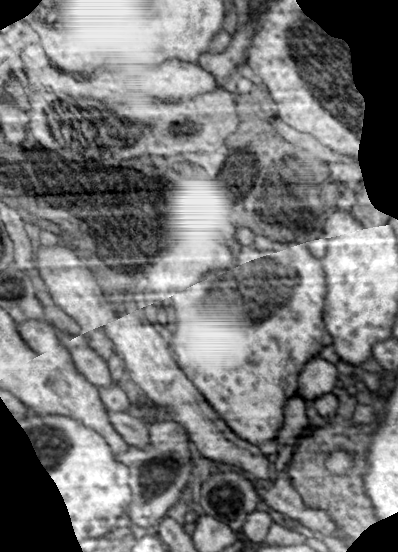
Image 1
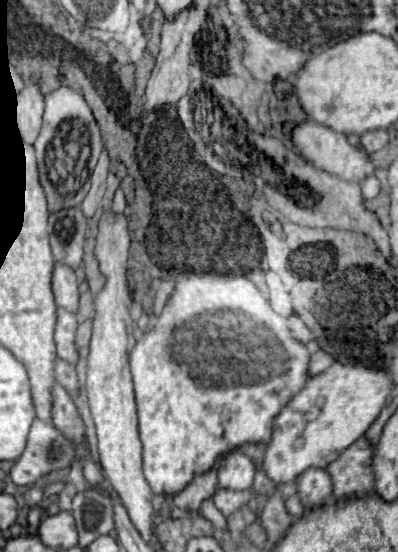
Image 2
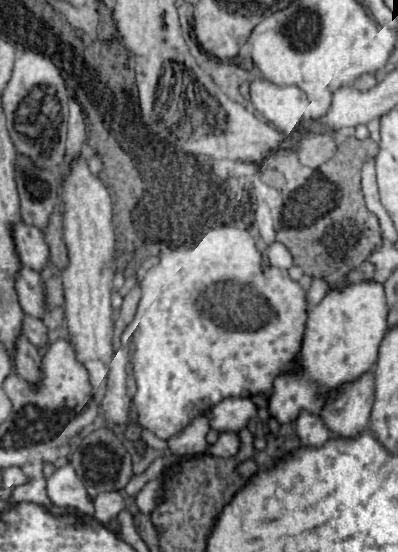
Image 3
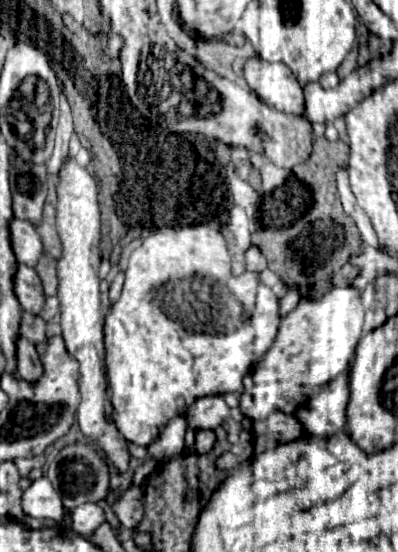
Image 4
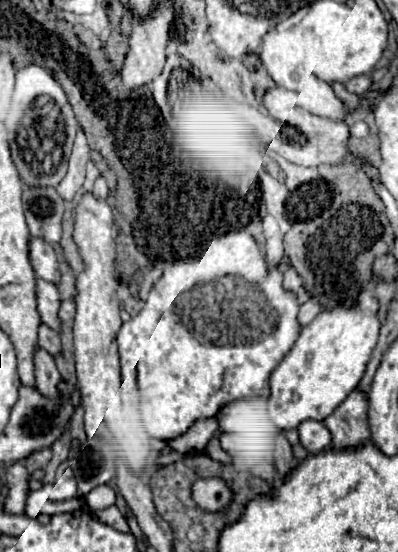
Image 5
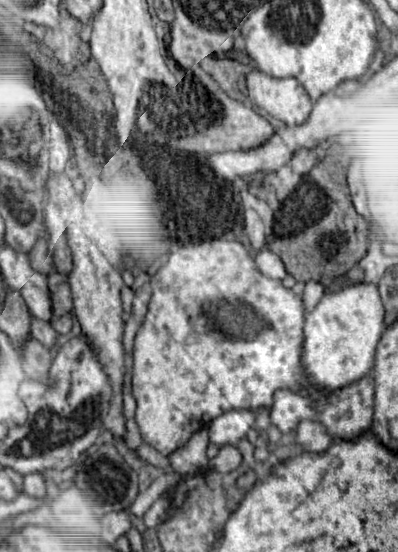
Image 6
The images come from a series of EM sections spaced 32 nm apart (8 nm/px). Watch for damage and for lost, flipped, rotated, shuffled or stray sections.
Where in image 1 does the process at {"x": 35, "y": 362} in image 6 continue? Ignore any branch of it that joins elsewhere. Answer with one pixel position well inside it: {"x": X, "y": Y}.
{"x": 136, "y": 433}

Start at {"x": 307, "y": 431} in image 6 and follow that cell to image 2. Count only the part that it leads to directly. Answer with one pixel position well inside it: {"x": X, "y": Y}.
{"x": 315, "y": 485}

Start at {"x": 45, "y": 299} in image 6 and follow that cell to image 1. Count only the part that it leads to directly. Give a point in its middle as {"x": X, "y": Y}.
{"x": 88, "y": 360}

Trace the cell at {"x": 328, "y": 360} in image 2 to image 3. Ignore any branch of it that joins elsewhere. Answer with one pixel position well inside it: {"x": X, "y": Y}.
{"x": 317, "y": 293}

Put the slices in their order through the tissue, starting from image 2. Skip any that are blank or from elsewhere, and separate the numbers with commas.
2, 5, 1, 4, 3, 6

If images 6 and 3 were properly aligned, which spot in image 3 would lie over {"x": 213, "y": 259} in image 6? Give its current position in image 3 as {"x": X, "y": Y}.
{"x": 221, "y": 245}

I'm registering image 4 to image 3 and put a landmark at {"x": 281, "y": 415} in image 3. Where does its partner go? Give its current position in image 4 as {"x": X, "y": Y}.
{"x": 252, "y": 412}

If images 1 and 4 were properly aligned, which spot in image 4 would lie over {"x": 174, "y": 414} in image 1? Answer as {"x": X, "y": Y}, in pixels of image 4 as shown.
{"x": 75, "y": 375}

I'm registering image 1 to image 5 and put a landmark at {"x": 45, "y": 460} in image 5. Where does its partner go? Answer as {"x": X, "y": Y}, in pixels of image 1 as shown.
{"x": 186, "y": 501}

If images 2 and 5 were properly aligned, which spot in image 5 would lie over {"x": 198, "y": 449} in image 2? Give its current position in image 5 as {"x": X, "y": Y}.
{"x": 199, "y": 399}

